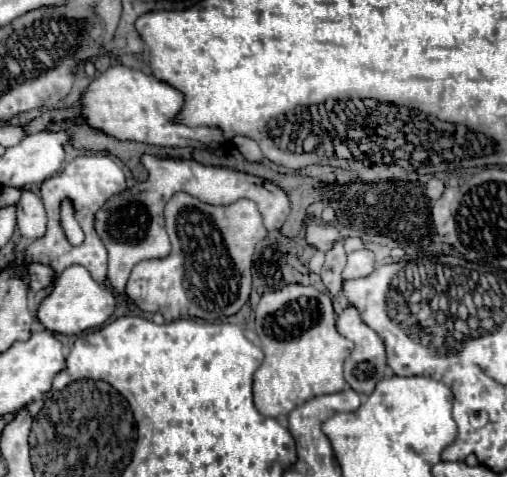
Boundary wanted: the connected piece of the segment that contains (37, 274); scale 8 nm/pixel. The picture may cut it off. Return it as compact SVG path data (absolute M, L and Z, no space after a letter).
M31 263L31 265L27 265L27 271L31 275L31 291L35 291L35 293L49 287L55 281L55 269L51 269L49 265Z

